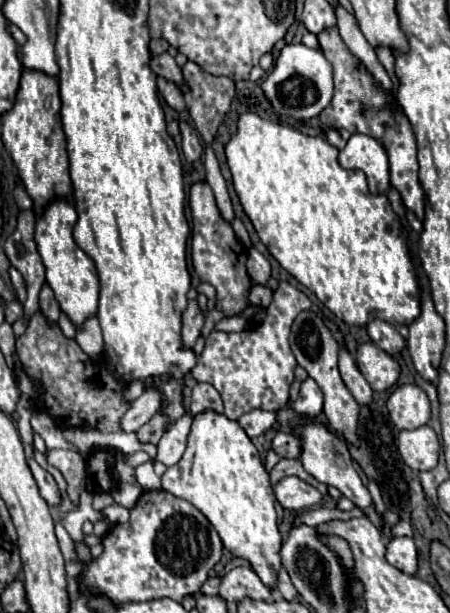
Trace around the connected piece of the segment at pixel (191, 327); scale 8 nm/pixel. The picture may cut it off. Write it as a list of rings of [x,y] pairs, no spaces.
[[[192,299],[182,315],[182,341],[186,343],[186,347],[194,347],[194,343],[204,327],[204,319],[206,319],[206,313],[198,305],[198,301]]]

